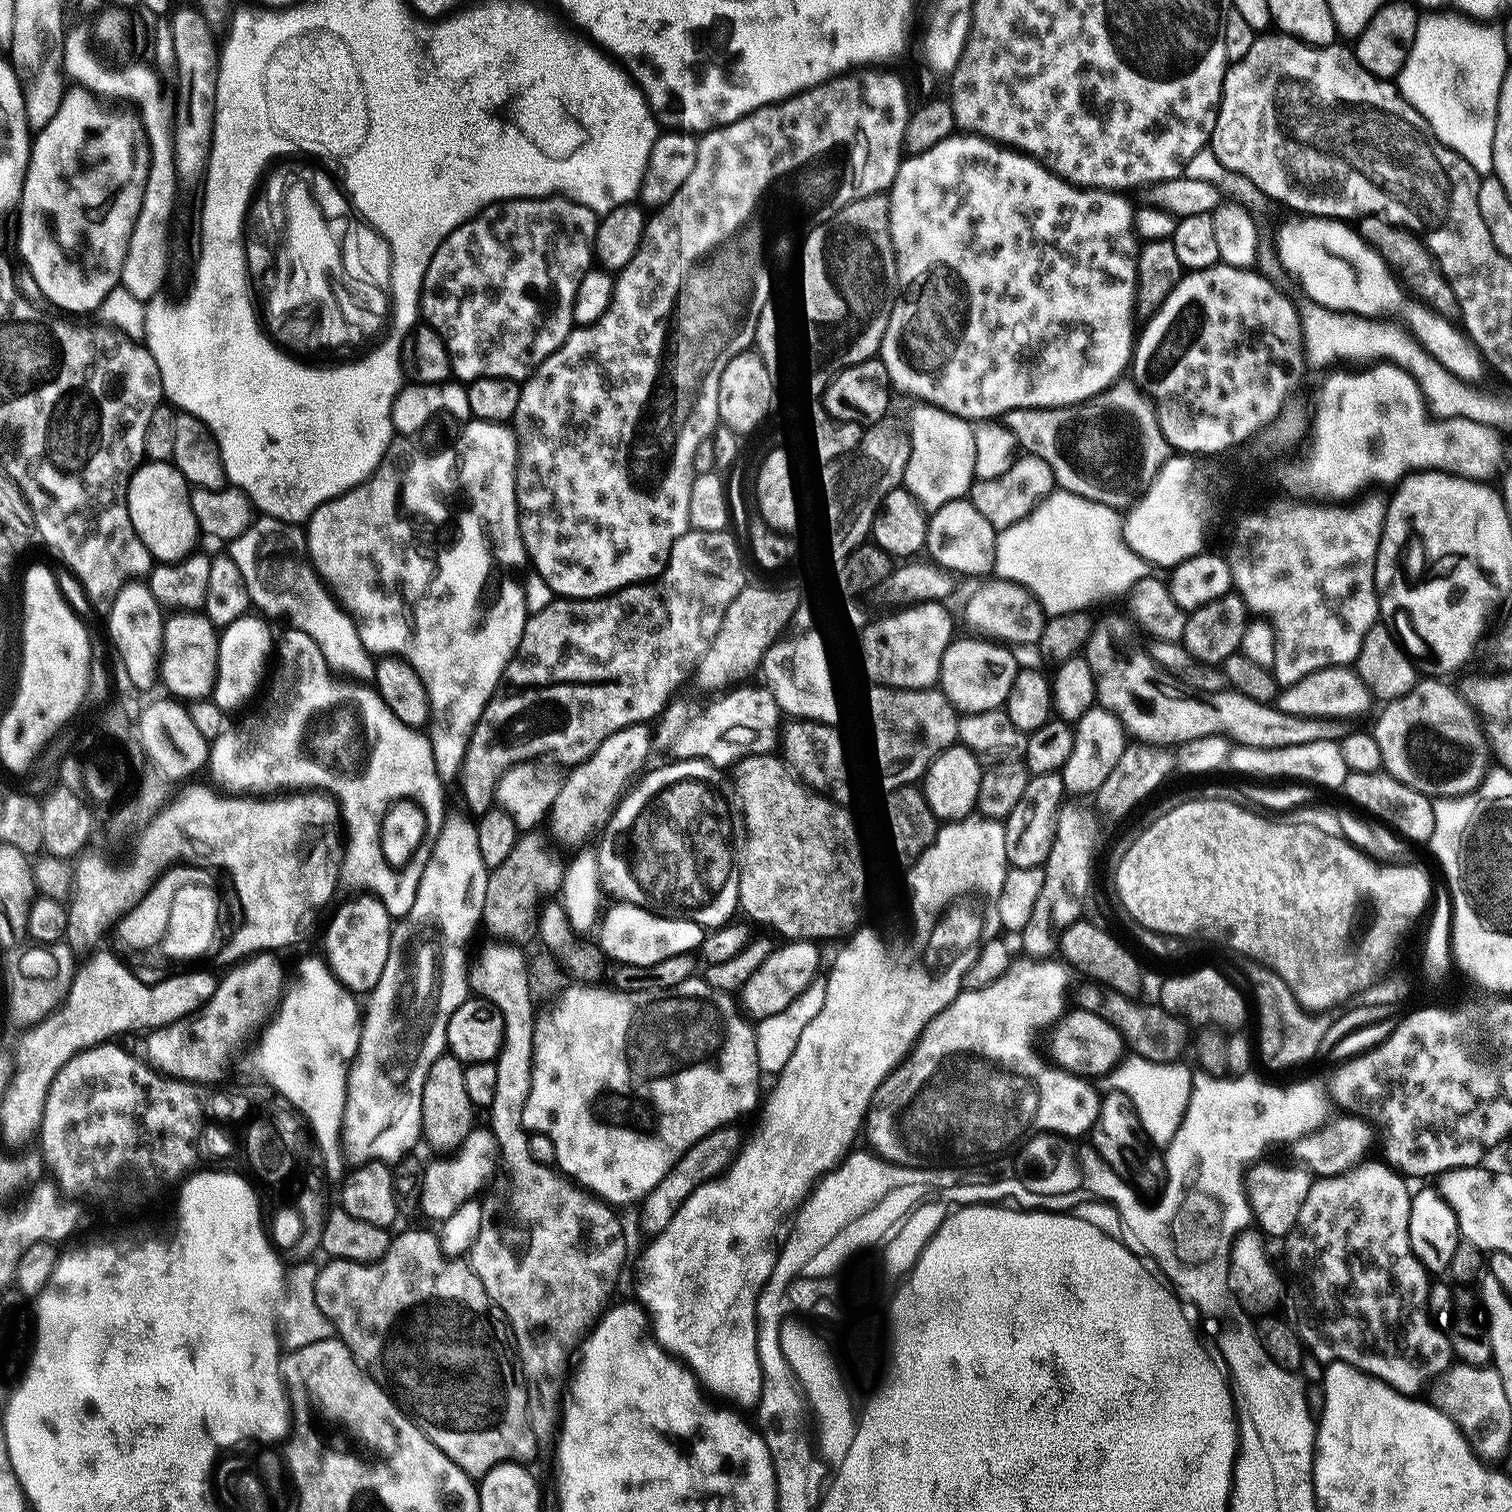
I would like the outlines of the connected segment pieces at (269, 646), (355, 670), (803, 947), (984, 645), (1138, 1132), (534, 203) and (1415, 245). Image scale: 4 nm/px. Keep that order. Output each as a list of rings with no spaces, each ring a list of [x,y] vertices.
[[[245,614],[240,616],[234,622],[223,625],[222,631],[219,633],[220,649],[218,650],[218,670],[216,671],[216,685],[212,687],[210,699],[224,711],[225,714],[232,714],[235,708],[240,708],[252,695],[256,692],[256,687],[261,687],[262,681],[266,676],[266,669],[270,664],[270,657],[274,652],[274,632],[270,627],[267,619],[261,618],[259,615]]]
[[[257,515],[251,526],[235,540],[237,547],[248,548],[244,552],[244,557],[236,560],[238,570],[242,574],[242,582],[246,582],[248,599],[255,607],[257,604],[261,608],[259,611],[269,621],[285,620],[283,623],[287,627],[302,630],[302,634],[310,634],[310,638],[314,638],[329,668],[360,682],[371,681],[376,675],[373,653],[362,646],[362,638],[356,632],[356,621],[340,608],[335,599],[328,595],[327,589],[316,576],[315,569],[302,555],[305,544],[305,533],[297,525],[287,524],[285,520],[279,520],[273,516]]]
[[[811,940],[784,942],[781,948],[780,945],[773,947],[766,962],[762,962],[762,966],[758,966],[754,974],[750,974],[750,978],[738,993],[738,1000],[743,1011],[753,1021],[759,1022],[786,1010],[786,1006],[790,1006],[790,1002],[794,1002],[794,998],[798,998],[798,994],[812,980],[817,979],[819,972],[816,971],[820,968],[820,952],[816,948],[819,947]]]
[[[956,638],[946,646],[940,659],[939,691],[944,693],[960,714],[1004,708],[1009,694],[1016,686],[1016,677],[1022,671],[1021,665],[1016,665],[1016,656],[1011,652],[1011,647],[987,638],[972,639],[976,640]]]
[[[1108,1092],[1100,1101],[1100,1113],[1096,1125],[1090,1133],[1091,1147],[1123,1179],[1127,1180],[1137,1192],[1159,1193],[1166,1184],[1166,1160],[1146,1143],[1146,1137],[1140,1126],[1140,1119],[1132,1105],[1132,1099],[1124,1092]]]
[[[555,194],[543,198],[531,200],[506,200],[498,204],[492,204],[483,208],[478,215],[458,225],[449,236],[438,246],[438,250],[428,260],[424,280],[421,282],[419,292],[418,312],[423,323],[434,329],[440,336],[448,351],[448,363],[453,377],[457,381],[467,382],[477,380],[483,376],[497,376],[503,380],[523,381],[536,371],[536,367],[547,356],[554,354],[562,346],[562,342],[572,331],[572,306],[576,297],[578,282],[593,267],[594,245],[596,243],[596,226],[598,223],[597,213],[589,210],[573,200],[566,200],[563,196]]]
[[[1365,216],[1359,221],[1358,231],[1360,237],[1376,249],[1376,253],[1388,263],[1388,268],[1396,275],[1397,280],[1409,293],[1411,291],[1417,297],[1417,301],[1423,302],[1429,308],[1435,310],[1448,310],[1457,303],[1455,293],[1444,274],[1443,269],[1436,263],[1432,251],[1424,245],[1423,239],[1417,233],[1401,228],[1398,224],[1391,224],[1382,216]]]

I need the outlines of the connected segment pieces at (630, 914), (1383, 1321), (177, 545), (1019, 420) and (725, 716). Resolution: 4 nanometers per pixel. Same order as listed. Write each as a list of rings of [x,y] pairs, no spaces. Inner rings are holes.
[[[616,902],[611,906],[616,909],[616,912],[607,909],[612,916],[606,911],[603,913],[608,924],[602,920],[598,924],[598,947],[609,961],[616,960],[617,965],[650,966],[654,962],[662,962],[662,958],[674,958],[674,954],[695,953],[703,945],[706,930],[700,924],[673,916],[658,916],[633,904]]]
[[[1361,1162],[1349,1172],[1343,1172],[1337,1176],[1322,1176],[1313,1179],[1310,1190],[1306,1194],[1306,1202],[1302,1202],[1302,1210],[1298,1214],[1298,1222],[1295,1227],[1296,1241],[1292,1244],[1292,1252],[1296,1255],[1296,1268],[1300,1271],[1300,1288],[1308,1297],[1304,1300],[1304,1313],[1294,1320],[1294,1327],[1300,1342],[1315,1359],[1324,1366],[1330,1364],[1349,1364],[1366,1374],[1376,1376],[1382,1382],[1389,1384],[1391,1388],[1398,1389],[1405,1394],[1416,1394],[1420,1387],[1431,1385],[1437,1376],[1443,1376],[1454,1363],[1452,1354],[1452,1341],[1444,1336],[1432,1325],[1428,1317],[1428,1279],[1430,1273],[1424,1264],[1416,1257],[1410,1244],[1410,1206],[1413,1193],[1408,1192],[1409,1181],[1396,1169],[1388,1167],[1383,1162],[1368,1164]]]
[[[162,460],[141,463],[128,483],[128,509],[130,522],[134,522],[134,530],[150,550],[153,561],[175,562],[193,555],[198,529],[190,485],[175,464]]]
[[[1121,378],[1105,392],[1077,404],[1061,408],[1016,408],[1006,417],[1013,437],[1025,453],[1043,456],[1056,466],[1069,464],[1076,471],[1074,491],[1079,496],[1117,510],[1131,509],[1134,502],[1128,499],[1128,492],[1136,488],[1143,493],[1140,484],[1147,488],[1170,457],[1170,445],[1160,428],[1157,405],[1147,395],[1140,396],[1135,382],[1128,379]],[[1120,424],[1124,428],[1136,428],[1140,440],[1144,440],[1136,464],[1124,464],[1120,460]]]
[[[736,686],[719,695],[716,702],[708,705],[698,714],[687,717],[688,728],[680,732],[684,736],[684,744],[692,744],[692,748],[684,748],[684,762],[706,760],[716,766],[731,767],[744,756],[763,755],[772,750],[774,744],[774,728],[780,717],[780,709],[767,687]]]

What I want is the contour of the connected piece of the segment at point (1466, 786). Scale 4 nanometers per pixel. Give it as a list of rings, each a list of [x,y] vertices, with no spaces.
[[[1420,678],[1405,696],[1387,701],[1381,708],[1384,709],[1376,720],[1376,728],[1371,729],[1371,734],[1378,742],[1378,750],[1382,750],[1383,771],[1389,776],[1398,778],[1398,782],[1429,798],[1466,796],[1475,792],[1478,785],[1484,781],[1484,775],[1490,771],[1488,740],[1480,726],[1480,717],[1473,712],[1453,685],[1451,688],[1440,680]]]

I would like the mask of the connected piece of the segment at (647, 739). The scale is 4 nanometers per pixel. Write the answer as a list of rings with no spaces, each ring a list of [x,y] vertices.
[[[645,723],[628,725],[622,730],[608,735],[587,759],[571,767],[571,772],[563,777],[555,802],[546,820],[551,836],[564,846],[576,846],[588,840],[592,834],[590,826],[602,818],[606,810],[613,810],[628,781],[651,755],[652,732]]]

